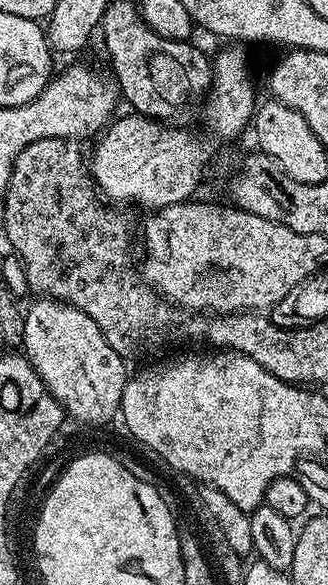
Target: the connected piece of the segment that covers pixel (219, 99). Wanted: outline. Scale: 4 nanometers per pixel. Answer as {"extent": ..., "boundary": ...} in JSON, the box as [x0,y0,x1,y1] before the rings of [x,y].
{"extent":[91,45,259,209],"boundary":[[[241,45],[227,47],[212,60],[213,82],[203,99],[205,127],[210,136],[184,131],[177,127],[181,125],[163,125],[162,120],[136,113],[128,113],[122,119],[114,118],[106,126],[96,140],[93,155],[91,151],[91,174],[98,192],[110,204],[138,203],[141,207],[149,207],[145,209],[156,209],[192,200],[201,183],[201,174],[213,155],[213,139],[233,139],[244,127],[250,126],[259,99],[249,88],[246,48]]]}

